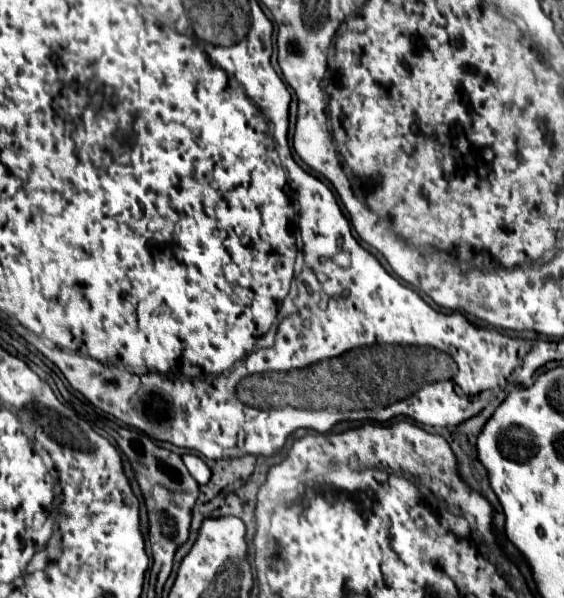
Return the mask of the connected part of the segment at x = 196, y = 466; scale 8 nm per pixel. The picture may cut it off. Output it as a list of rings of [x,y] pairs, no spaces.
[[[184,455],[182,459],[184,459],[184,465],[188,467],[190,475],[192,475],[200,485],[208,483],[208,479],[210,479],[210,469],[206,467],[206,463],[204,463],[198,455]]]

